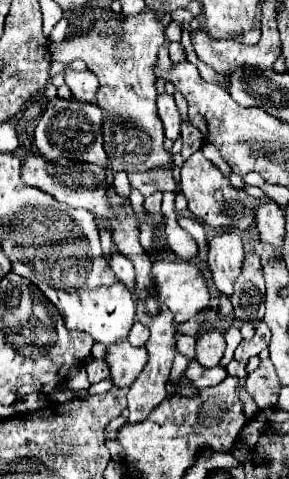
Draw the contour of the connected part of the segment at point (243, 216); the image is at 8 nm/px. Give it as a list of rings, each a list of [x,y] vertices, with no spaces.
[[[197,150],[193,156],[189,156],[181,166],[181,190],[189,202],[189,210],[195,218],[205,222],[213,230],[229,230],[239,228],[245,230],[249,224],[255,222],[253,208],[257,206],[257,200],[243,190],[231,188],[229,178],[209,160],[203,156],[201,150]]]

